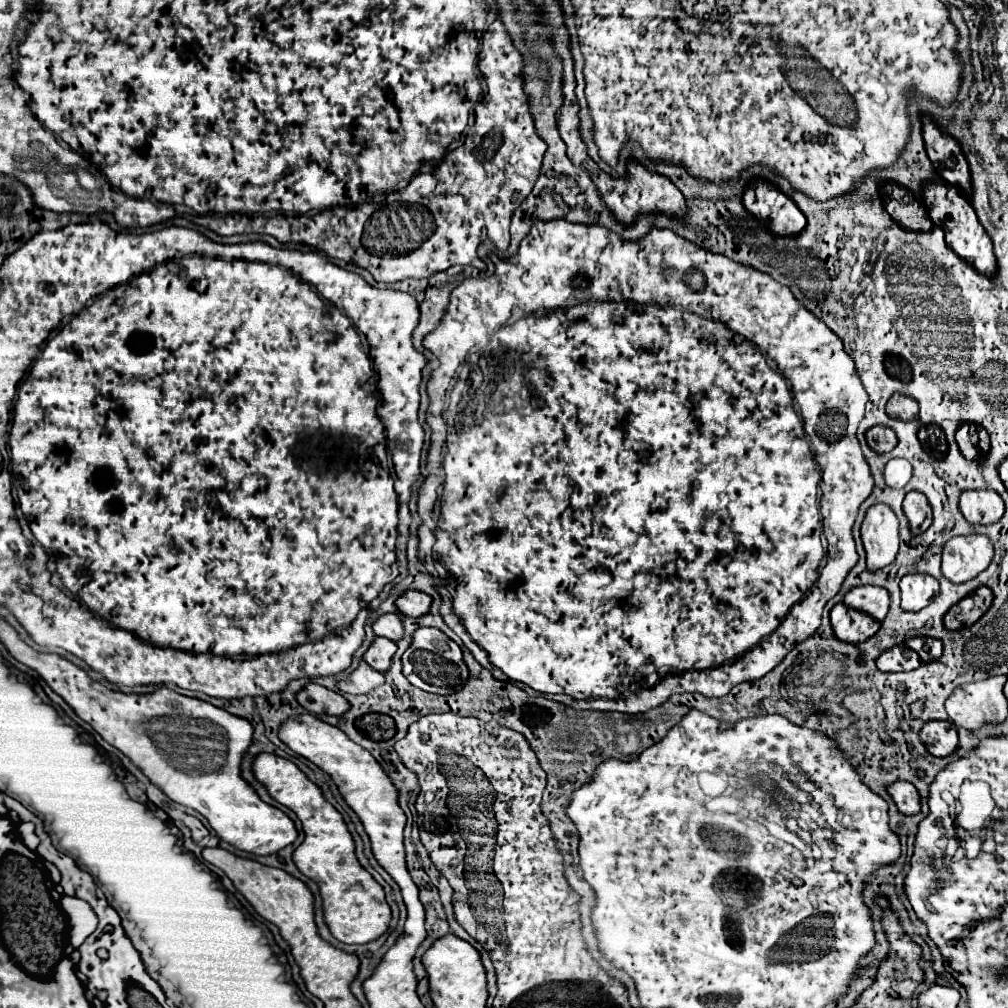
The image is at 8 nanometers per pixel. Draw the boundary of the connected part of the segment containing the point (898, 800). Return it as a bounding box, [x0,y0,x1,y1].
[886,781,920,815]

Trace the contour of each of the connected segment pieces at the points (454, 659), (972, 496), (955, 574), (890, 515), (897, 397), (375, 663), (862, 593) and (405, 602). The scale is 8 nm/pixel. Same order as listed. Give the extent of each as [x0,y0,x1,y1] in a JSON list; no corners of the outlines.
[[402,627,468,695],[960,489,1004,525],[942,535,994,583],[862,503,900,571],[886,393,918,421],[362,637,396,673],[844,585,890,621],[396,591,432,617]]

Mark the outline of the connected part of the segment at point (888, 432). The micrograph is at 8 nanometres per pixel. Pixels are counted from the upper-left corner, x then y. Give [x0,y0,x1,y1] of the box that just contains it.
[866,425,896,453]

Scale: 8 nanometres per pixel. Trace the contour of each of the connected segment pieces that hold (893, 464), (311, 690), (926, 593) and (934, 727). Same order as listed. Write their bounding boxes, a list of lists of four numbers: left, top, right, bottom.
[[884,459,912,489],[296,683,350,715],[900,573,938,611],[920,721,958,757]]

